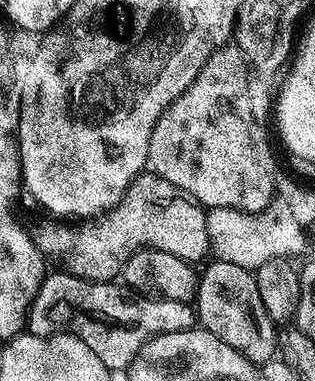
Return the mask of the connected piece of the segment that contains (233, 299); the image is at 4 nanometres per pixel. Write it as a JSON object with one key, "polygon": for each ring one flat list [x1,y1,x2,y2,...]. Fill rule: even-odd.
{"polygon":[[213,263,203,269,200,277,198,316,204,327,214,330,214,334,222,334,230,346,237,347,257,362,277,355,280,350,280,325,270,318,270,310,266,310,266,302,262,302,262,294,258,294,255,275,235,264]]}

